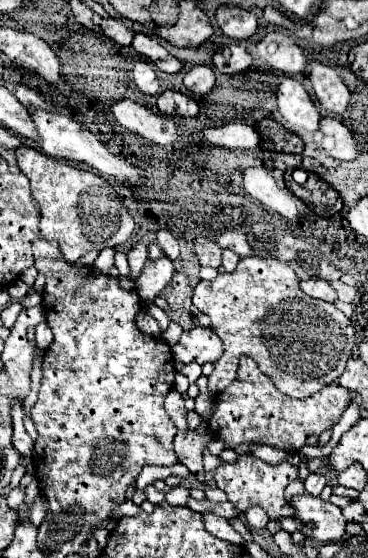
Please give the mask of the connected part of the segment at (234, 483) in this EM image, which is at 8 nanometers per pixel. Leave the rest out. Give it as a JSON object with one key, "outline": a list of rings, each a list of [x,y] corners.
{"outline":[[[239,455],[237,463],[221,463],[219,469],[213,473],[215,483],[221,491],[227,493],[227,499],[241,511],[247,511],[249,507],[257,505],[265,509],[269,519],[281,519],[281,517],[293,517],[293,507],[285,501],[283,491],[285,487],[297,477],[297,467],[289,461],[281,461],[277,465],[269,465],[253,455]]]}

